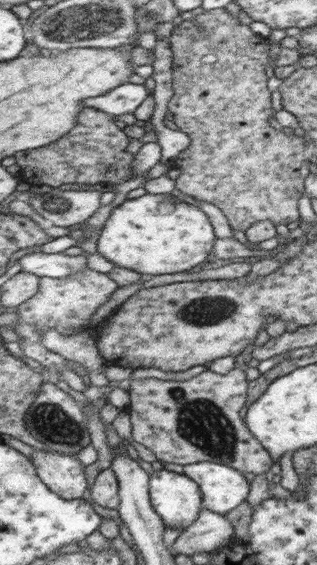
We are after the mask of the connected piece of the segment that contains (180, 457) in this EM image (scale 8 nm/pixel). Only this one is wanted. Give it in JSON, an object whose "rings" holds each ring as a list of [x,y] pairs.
{"rings":[[[204,370],[186,381],[129,378],[124,409],[129,414],[130,438],[150,450],[161,464],[216,462],[250,476],[269,474],[273,462],[239,416],[245,398],[231,398],[231,394],[245,394],[249,380],[241,372],[227,374],[229,371],[217,374]]]}

